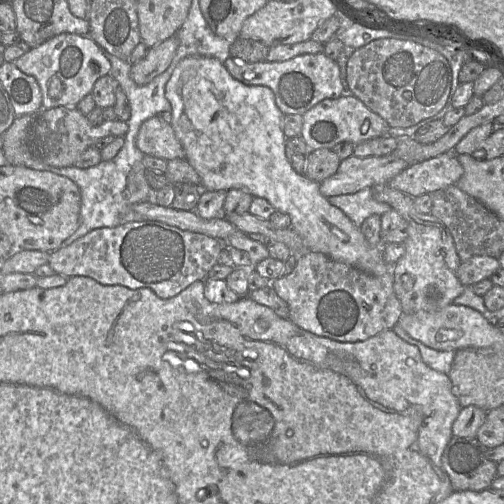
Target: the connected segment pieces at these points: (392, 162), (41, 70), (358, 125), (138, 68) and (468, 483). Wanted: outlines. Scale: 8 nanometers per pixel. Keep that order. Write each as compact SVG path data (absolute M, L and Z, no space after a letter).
M394 155L368 156L360 158L350 156L342 160L338 170L332 176L319 183L320 193L328 198L388 184L409 164Z
M61 33L50 38L17 58L14 64L22 72L35 77L37 80L42 93L42 110L58 106L76 107L83 97L92 92L96 80L109 74L111 70L111 63L102 53L96 41L90 35L75 33Z
M341 96L324 99L303 114L301 136L312 149L332 149L340 142L359 144L365 140L389 135L390 125L377 113L370 110L360 99Z
M176 35L150 47L146 55L131 65L130 76L138 85L151 82L171 64L179 46Z
M452 436L446 445L441 462L454 491L482 491L490 488L497 474L497 463L488 459L484 446L476 437Z

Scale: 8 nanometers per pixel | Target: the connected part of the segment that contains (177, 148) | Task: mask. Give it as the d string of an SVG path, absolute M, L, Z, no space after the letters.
M159 115L145 120L138 131L136 145L144 155L172 159L184 159L185 152L171 123Z

